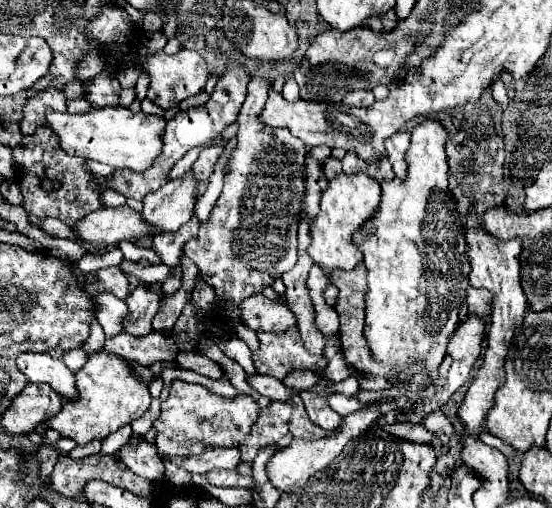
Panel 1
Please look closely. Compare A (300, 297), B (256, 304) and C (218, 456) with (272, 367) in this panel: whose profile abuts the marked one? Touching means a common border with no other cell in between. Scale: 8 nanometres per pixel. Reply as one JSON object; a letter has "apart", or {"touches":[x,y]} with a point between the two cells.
{"A":{"touches":[303,343]},"B":{"touches":[276,332]},"C":"apart"}

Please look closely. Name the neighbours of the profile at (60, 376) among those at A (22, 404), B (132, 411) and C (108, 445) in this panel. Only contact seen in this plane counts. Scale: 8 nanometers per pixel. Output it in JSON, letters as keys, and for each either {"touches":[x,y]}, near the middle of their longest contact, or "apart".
{"A":{"touches":[49,385]},"B":{"touches":[75,388]},"C":"apart"}

